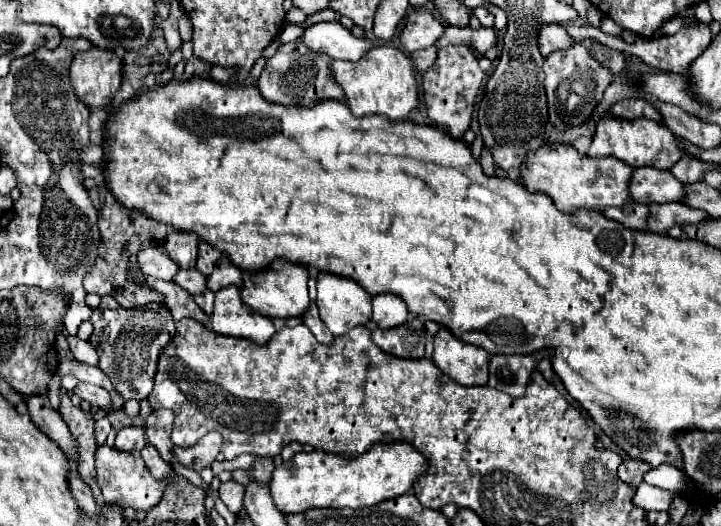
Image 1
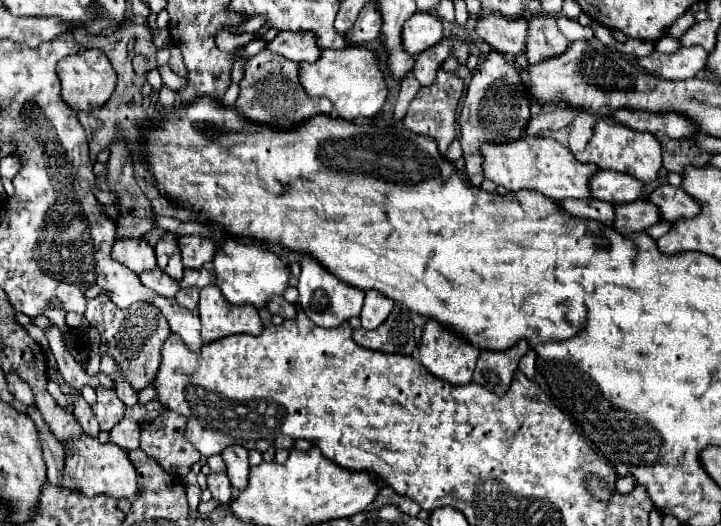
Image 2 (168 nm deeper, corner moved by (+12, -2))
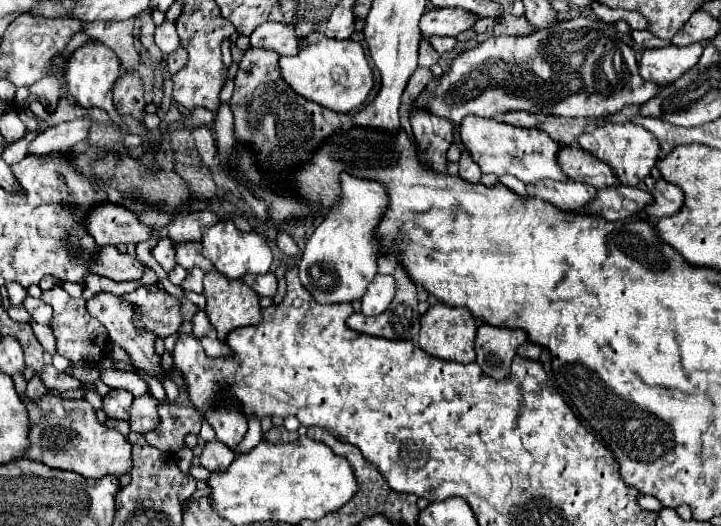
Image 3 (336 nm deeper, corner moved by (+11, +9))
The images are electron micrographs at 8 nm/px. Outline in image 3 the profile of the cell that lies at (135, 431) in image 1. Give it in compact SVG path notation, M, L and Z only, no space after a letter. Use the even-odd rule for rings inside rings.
M149 392L135 398L133 406L131 406L131 412L129 412L131 414L131 418L129 418L131 430L139 432L139 434L145 434L145 432L157 428L157 424L159 424L157 408L159 408L159 400L155 400Z

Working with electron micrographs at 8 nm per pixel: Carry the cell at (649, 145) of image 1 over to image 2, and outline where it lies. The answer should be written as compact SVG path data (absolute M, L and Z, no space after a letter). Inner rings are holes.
M598 121L594 125L594 135L588 141L586 149L574 157L582 163L594 163L600 169L612 169L612 171L628 173L628 175L644 181L644 183L654 181L658 177L658 169L662 167L662 147L660 147L660 141L652 133L632 131L624 125L608 123L608 121Z

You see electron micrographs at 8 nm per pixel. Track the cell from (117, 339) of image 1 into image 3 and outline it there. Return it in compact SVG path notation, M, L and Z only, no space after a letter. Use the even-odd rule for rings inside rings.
M139 286L135 292L123 296L137 308L137 324L161 338L175 334L183 324L181 298L171 296L159 286Z

